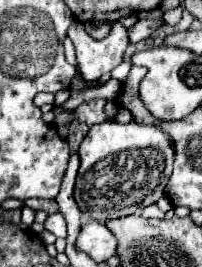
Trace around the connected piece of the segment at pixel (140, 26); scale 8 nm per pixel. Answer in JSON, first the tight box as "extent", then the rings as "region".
{"extent":[129,18,163,44],"region":[[[151,18],[139,20],[133,28],[129,28],[129,42],[137,44],[137,42],[141,42],[141,40],[149,38],[149,36],[151,36],[151,32],[153,32],[155,28],[159,28],[161,24],[163,24],[161,20],[151,20]]]}

